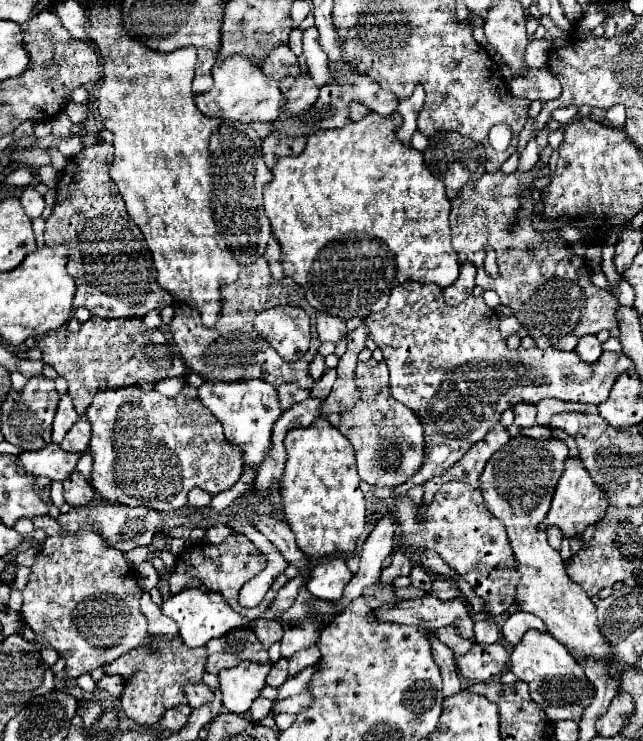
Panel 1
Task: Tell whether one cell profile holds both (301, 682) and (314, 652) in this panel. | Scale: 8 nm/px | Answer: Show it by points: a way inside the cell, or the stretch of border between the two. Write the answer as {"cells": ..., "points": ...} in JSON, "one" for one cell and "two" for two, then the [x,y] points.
{"cells":"two","points":[[289,676],[295,677],[304,669],[307,669],[308,667],[311,667],[312,665],[315,665],[317,662],[320,661]]}

